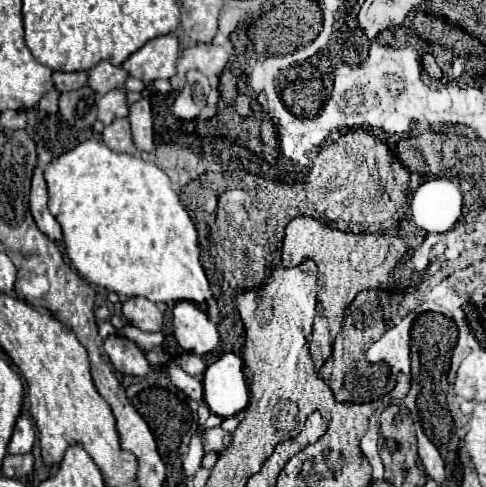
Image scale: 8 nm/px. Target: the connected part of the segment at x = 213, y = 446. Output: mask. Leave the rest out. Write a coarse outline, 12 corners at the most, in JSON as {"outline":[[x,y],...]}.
{"outline":[[221,427],[201,433],[205,453],[223,453],[231,433]]}

